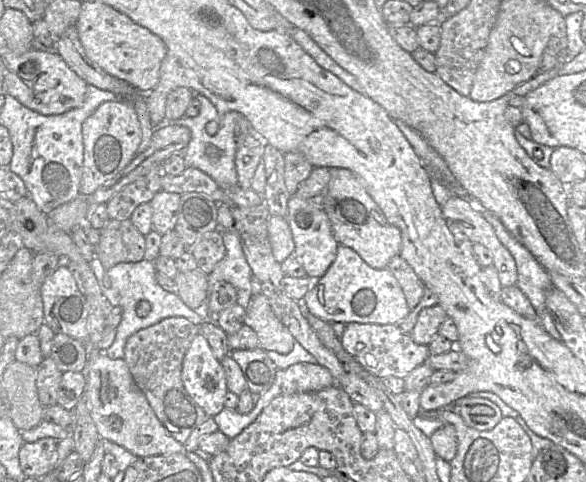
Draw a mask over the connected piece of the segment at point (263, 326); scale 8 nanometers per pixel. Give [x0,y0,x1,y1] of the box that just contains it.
[244,293,295,354]

